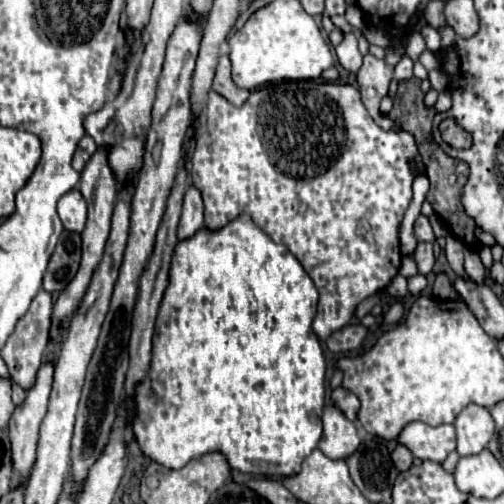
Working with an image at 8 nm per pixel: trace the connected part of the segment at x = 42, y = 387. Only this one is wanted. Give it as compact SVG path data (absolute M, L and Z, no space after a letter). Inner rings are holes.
M45 359L37 371L37 379L35 385L27 391L27 397L21 405L15 407L11 419L9 419L9 439L11 439L11 453L13 453L13 469L15 475L19 477L17 481L21 481L21 477L29 477L29 471L35 463L35 447L37 447L37 439L39 439L39 427L43 417L47 415L47 405L49 405L49 391L51 391L51 383L53 383L53 367L55 363Z

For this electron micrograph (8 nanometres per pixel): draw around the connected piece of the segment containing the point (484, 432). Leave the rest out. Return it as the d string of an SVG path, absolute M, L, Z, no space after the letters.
M471 403L457 415L455 431L457 431L457 453L461 457L475 455L481 453L491 441L495 433L495 423L493 417L489 415L489 409Z

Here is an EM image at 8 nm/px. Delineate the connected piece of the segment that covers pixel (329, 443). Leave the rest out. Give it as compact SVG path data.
M333 403L325 405L323 411L323 437L319 441L319 449L327 455L327 457L349 457L349 453L353 453L353 449L357 449L359 445L359 437L355 431L355 425L341 413L339 407L335 407Z

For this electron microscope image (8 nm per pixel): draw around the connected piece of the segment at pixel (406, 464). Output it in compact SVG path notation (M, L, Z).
M397 445L395 447L395 451L391 453L391 459L393 459L393 465L395 465L395 469L401 473L401 471L407 471L409 467L411 467L411 463L413 463L413 455L411 455L411 451L407 449L407 447L403 447L403 445Z

